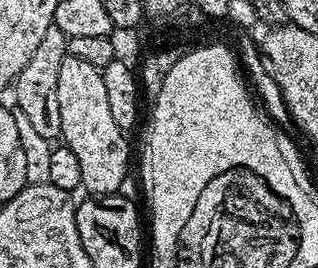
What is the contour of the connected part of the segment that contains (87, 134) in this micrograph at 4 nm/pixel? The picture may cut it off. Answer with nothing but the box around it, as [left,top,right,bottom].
[56,55,130,195]

